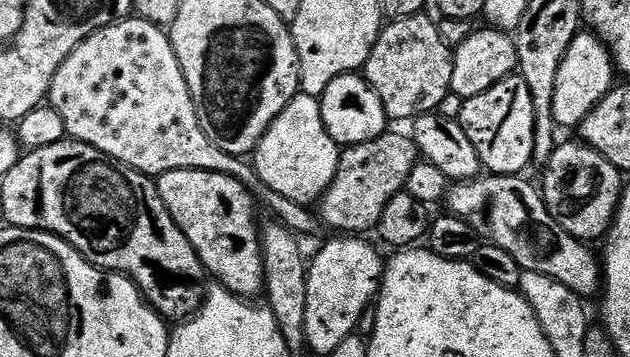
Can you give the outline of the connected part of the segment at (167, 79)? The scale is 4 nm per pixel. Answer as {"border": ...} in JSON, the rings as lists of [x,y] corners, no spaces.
{"border":[[[128,17],[120,19],[118,23],[110,23],[105,29],[81,41],[81,45],[77,45],[77,49],[73,49],[69,57],[65,57],[61,69],[57,69],[47,99],[49,106],[57,109],[61,121],[65,121],[65,129],[70,138],[85,145],[93,145],[93,149],[137,169],[142,175],[158,177],[181,169],[228,175],[241,181],[241,185],[245,185],[245,189],[251,192],[252,199],[260,208],[272,211],[275,214],[272,216],[296,235],[315,235],[321,228],[321,220],[310,206],[289,201],[289,197],[281,197],[281,193],[269,189],[269,185],[261,181],[254,166],[246,158],[225,153],[225,149],[217,149],[217,145],[213,145],[209,137],[205,137],[205,129],[201,129],[201,121],[197,117],[185,73],[181,73],[171,36],[155,23]]]}

